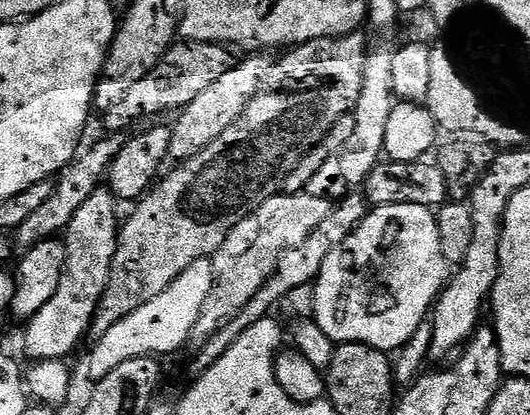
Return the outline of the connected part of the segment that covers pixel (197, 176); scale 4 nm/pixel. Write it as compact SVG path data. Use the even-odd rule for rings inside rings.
M356 31L350 36L337 36L334 40L332 38L324 38L323 40L313 40L307 44L291 47L283 55L287 56L279 64L278 61L271 63L268 78L262 83L262 89L258 91L256 98L252 98L252 102L248 102L248 106L244 106L244 114L240 114L240 118L236 118L236 122L232 122L232 126L228 126L228 130L224 130L224 134L220 134L220 138L216 138L216 142L212 142L212 146L200 150L200 154L188 158L188 162L169 169L155 183L154 187L133 205L134 213L127 220L125 217L118 229L118 249L112 258L112 270L108 278L108 286L104 290L102 300L98 304L98 309L94 315L94 320L90 324L88 336L89 339L92 338L91 341L102 340L104 334L108 334L108 330L112 330L112 326L116 326L116 322L126 320L128 314L132 314L132 310L140 310L140 306L152 302L152 298L160 298L160 294L164 294L164 290L168 290L168 286L172 286L172 282L176 282L176 278L180 278L180 274L184 274L184 270L188 270L188 266L192 266L192 262L210 260L214 257L220 250L220 246L224 246L228 234L232 234L232 230L236 230L236 226L240 226L240 222L244 222L244 218L252 216L260 205L268 202L268 198L277 196L283 191L288 174L292 174L292 170L296 170L296 166L306 157L308 150L315 148L330 133L332 126L336 126L336 122L340 122L340 118L353 113L356 102L360 98L360 86L364 86L364 68L368 55L366 40L362 35L361 31Z

